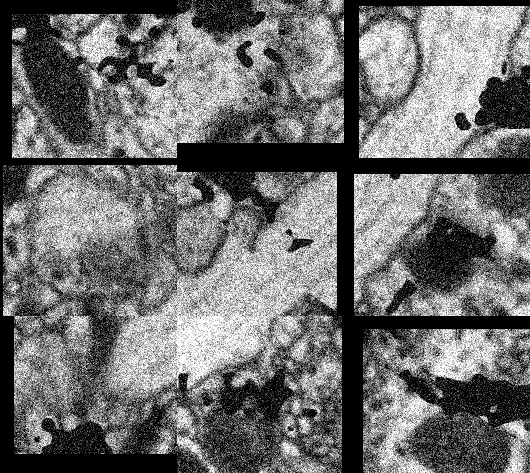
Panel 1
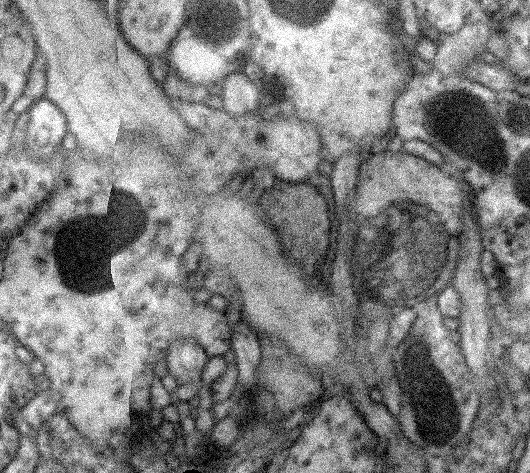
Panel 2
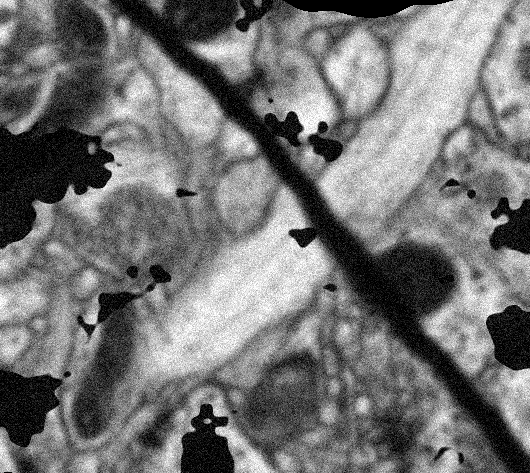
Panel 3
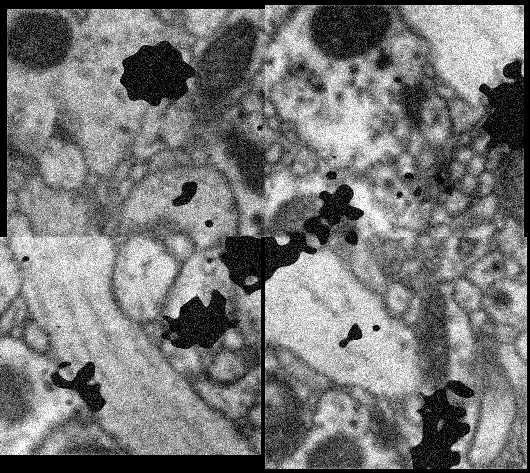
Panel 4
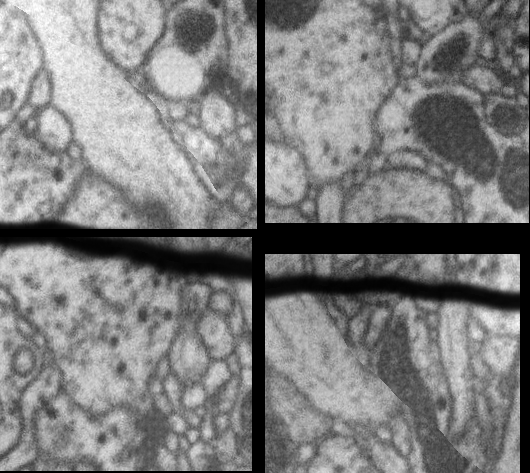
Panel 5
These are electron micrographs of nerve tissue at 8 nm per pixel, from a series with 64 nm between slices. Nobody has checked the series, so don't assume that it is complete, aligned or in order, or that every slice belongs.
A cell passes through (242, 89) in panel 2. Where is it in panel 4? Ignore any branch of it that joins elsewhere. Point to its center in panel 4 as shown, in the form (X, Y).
(229, 368)

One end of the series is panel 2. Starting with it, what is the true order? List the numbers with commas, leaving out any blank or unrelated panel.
2, 5, 3, 4, 1

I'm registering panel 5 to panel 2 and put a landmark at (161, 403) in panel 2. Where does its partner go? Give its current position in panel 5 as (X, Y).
(164, 412)

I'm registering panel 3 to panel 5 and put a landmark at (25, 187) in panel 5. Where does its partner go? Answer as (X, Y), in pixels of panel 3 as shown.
(488, 204)

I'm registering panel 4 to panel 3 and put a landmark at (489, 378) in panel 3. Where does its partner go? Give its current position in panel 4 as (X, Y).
(271, 127)

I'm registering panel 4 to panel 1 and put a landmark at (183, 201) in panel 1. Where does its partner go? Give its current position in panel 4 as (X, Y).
(69, 185)

